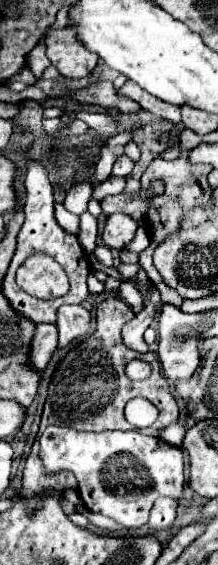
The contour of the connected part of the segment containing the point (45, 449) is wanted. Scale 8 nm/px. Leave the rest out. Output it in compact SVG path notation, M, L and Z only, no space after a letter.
M46 427L40 437L40 459L46 475L56 471L72 471L78 479L78 493L82 503L102 513L116 523L138 529L148 521L148 513L156 501L156 497L168 495L174 499L182 497L184 491L184 455L178 447L164 443L162 439L154 439L136 431L104 431L104 433L86 433L70 427Z

